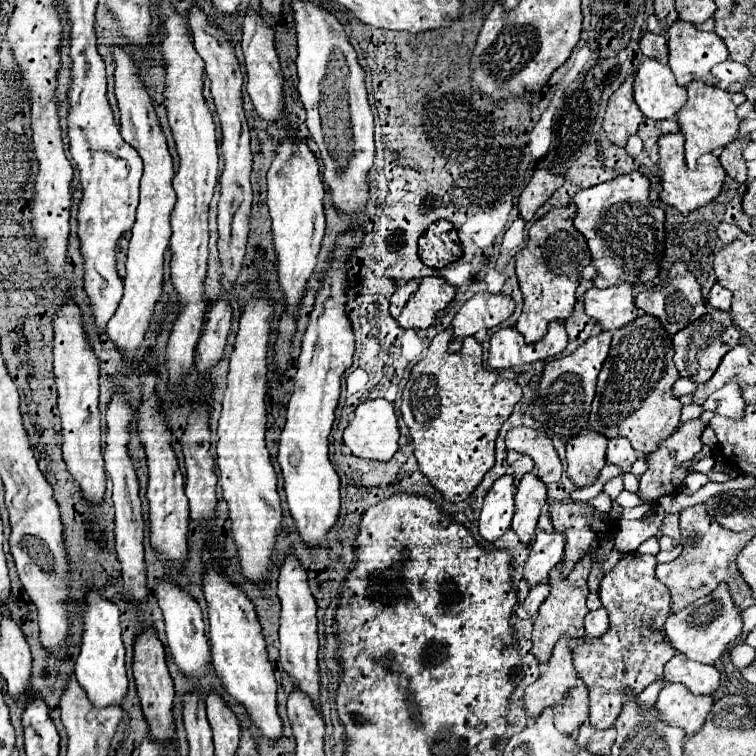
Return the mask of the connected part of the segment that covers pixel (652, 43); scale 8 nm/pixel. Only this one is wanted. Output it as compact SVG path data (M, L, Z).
M647 32L641 42L639 42L639 48L641 52L647 56L647 58L653 58L653 60L659 60L663 62L667 58L667 40L659 34L651 34Z

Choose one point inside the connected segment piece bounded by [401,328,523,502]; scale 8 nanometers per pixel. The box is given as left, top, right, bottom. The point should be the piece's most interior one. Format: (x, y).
(454, 408)

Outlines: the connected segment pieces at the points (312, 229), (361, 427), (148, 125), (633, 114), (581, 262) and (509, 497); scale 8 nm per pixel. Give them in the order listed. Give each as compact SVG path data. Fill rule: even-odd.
M295 134L281 140L275 150L275 158L267 172L267 206L273 220L273 242L277 250L277 266L279 266L279 284L287 300L287 312L279 322L279 340L275 342L275 366L277 380L281 380L283 370L287 368L291 338L295 334L295 320L299 314L299 300L305 292L307 280L313 274L317 252L321 246L321 238L325 232L325 212L323 212L323 196L325 188L319 174L319 164L309 146L299 140Z
M367 400L355 408L355 416L343 432L343 444L353 456L371 460L391 460L399 448L399 426L393 404L387 400Z
M119 44L113 46L113 58L115 58L115 98L119 104L119 130L125 142L129 142L139 156L143 158L143 178L141 178L141 200L137 206L137 220L133 224L133 236L129 242L129 254L127 254L127 276L123 280L125 294L123 300L115 312L115 316L107 324L109 338L119 346L119 350L125 354L125 360L133 358L139 344L143 342L153 308L161 296L161 284L163 284L163 252L169 246L171 238L171 224L169 216L175 206L175 192L171 186L173 180L173 160L167 150L165 134L159 126L153 98L149 96L147 86L143 84L139 76L139 66L133 60L131 54L127 54Z
M629 76L609 100L603 130L607 132L607 138L613 144L625 146L629 136L637 132L641 122L643 114L639 112L639 106L633 100L633 76Z
M555 208L539 218L529 228L529 240L525 248L515 256L515 272L519 288L523 292L523 312L517 320L517 330L523 334L527 344L541 340L547 334L547 326L553 320L567 320L575 306L575 290L581 282L581 270L591 264L591 254L581 232L573 226L575 208Z
M505 474L501 476L493 488L487 492L483 500L483 508L479 514L479 534L483 540L495 542L499 540L511 524L513 516L513 476Z

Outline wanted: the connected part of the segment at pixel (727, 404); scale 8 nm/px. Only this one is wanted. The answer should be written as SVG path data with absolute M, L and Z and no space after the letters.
M729 382L725 384L719 392L711 394L705 404L703 404L705 410L711 410L715 414L721 414L721 416L727 416L731 420L741 420L743 418L743 412L745 412L745 402L741 398L741 388L739 384L735 382Z

